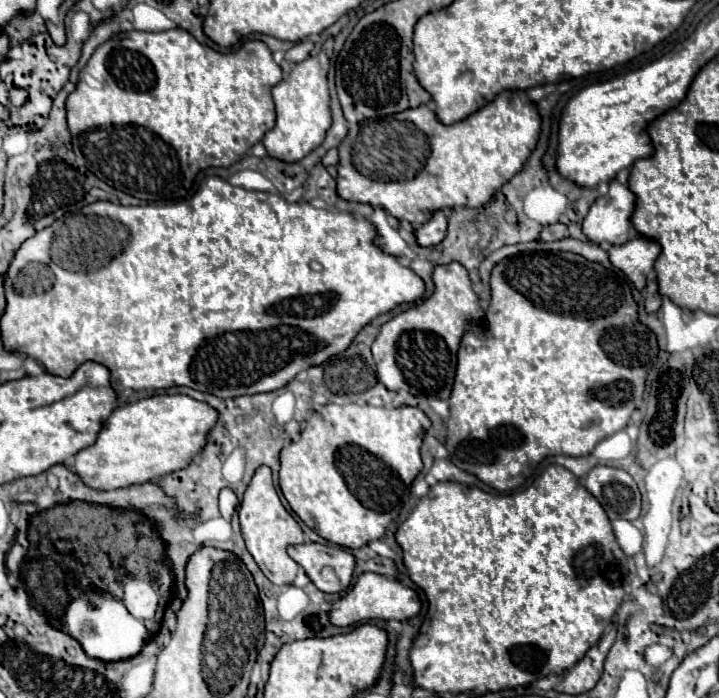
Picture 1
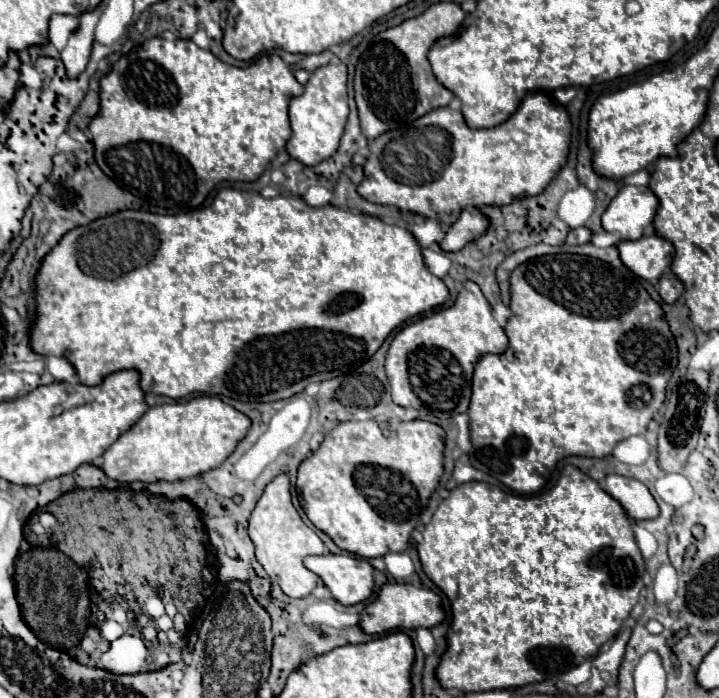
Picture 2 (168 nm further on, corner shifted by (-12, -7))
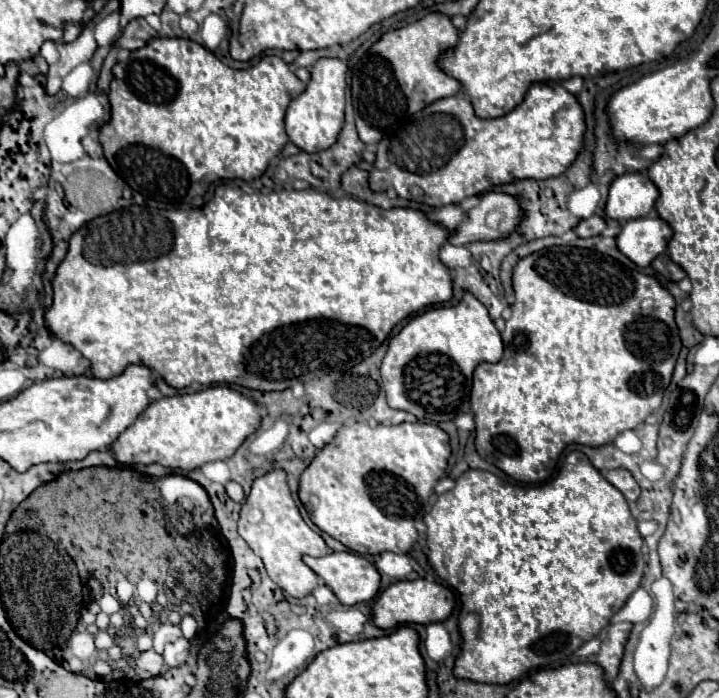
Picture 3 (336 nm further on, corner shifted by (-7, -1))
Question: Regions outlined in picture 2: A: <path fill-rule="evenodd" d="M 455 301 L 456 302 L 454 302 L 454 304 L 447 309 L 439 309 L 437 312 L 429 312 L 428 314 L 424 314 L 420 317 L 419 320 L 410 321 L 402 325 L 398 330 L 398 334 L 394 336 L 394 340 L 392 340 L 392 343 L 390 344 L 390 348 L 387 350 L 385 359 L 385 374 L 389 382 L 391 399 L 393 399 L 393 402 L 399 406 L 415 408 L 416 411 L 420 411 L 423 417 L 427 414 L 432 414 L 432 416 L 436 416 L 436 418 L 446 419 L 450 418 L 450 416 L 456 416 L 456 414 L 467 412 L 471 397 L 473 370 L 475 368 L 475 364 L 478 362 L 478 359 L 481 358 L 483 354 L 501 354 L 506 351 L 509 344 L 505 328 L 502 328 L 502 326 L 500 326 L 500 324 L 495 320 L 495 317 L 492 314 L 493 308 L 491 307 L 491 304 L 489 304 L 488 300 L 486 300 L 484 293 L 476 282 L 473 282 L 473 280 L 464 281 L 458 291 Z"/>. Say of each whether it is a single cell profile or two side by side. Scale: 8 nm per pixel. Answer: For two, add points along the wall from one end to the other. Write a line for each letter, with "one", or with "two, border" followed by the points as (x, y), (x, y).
A: one

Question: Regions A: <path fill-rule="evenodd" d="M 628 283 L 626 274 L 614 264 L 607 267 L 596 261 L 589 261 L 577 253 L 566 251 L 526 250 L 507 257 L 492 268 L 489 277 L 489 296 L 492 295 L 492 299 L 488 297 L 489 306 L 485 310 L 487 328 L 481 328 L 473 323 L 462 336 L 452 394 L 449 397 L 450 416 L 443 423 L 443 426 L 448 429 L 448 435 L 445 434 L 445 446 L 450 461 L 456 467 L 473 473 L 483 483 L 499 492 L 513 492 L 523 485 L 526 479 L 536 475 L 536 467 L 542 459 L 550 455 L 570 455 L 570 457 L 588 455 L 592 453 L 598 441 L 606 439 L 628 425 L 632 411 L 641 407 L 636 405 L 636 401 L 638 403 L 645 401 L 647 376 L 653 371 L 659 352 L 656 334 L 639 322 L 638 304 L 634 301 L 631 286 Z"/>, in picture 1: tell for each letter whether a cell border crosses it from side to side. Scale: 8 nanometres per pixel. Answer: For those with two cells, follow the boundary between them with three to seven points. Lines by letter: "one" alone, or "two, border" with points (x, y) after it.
A: one

